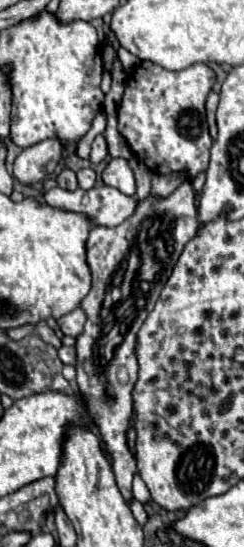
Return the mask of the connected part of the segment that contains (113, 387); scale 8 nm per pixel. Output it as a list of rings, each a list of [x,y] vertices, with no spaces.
[[[185,181],[169,197],[153,197],[137,203],[135,215],[117,227],[93,225],[85,243],[91,271],[91,291],[81,301],[87,315],[83,333],[77,337],[77,387],[89,419],[111,455],[117,487],[125,501],[133,497],[131,481],[137,471],[135,457],[127,445],[127,429],[133,415],[133,381],[137,381],[137,359],[133,357],[137,329],[151,313],[181,249],[197,231],[195,189]]]

